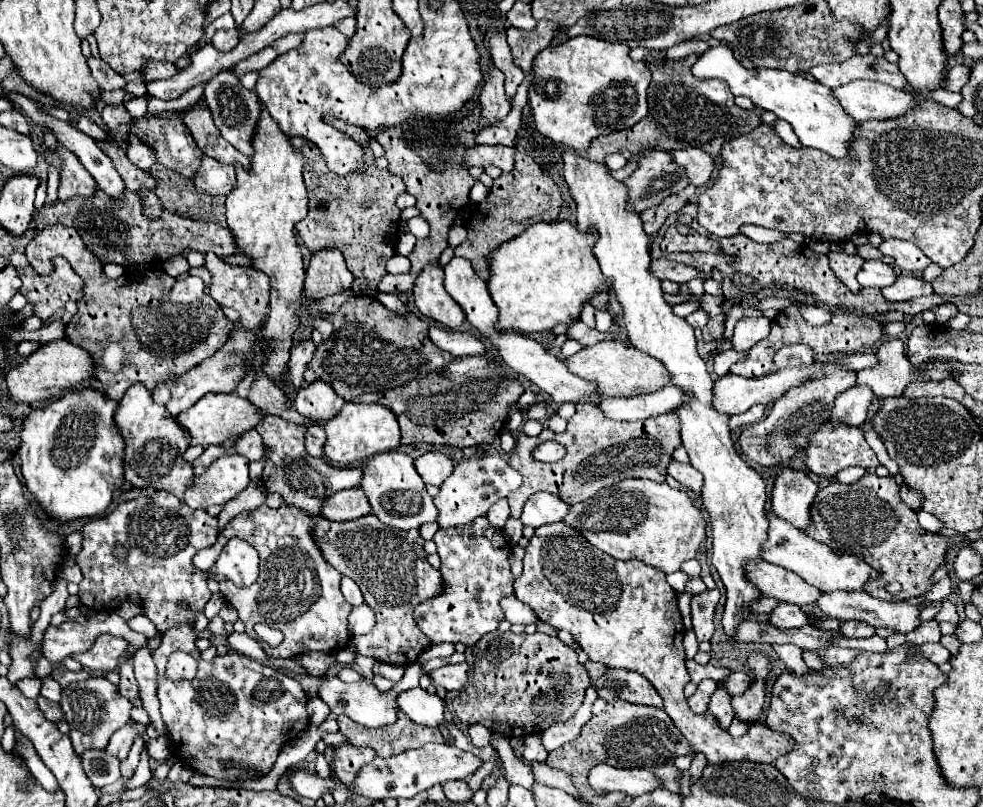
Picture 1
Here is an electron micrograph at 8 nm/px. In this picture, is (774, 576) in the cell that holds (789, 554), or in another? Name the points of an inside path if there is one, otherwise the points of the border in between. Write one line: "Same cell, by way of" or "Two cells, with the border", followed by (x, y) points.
Two cells, with the border (762, 560), (796, 573), (809, 585), (814, 585), (822, 592)

